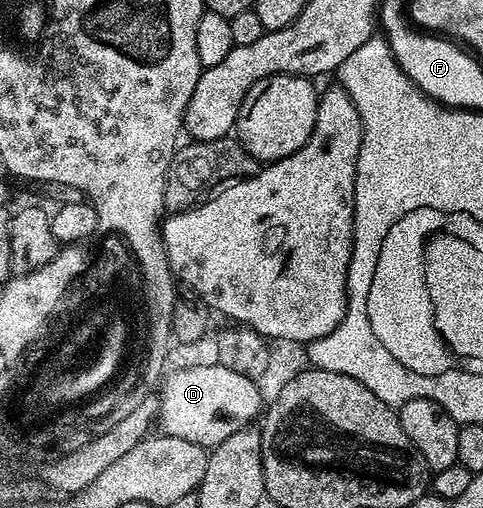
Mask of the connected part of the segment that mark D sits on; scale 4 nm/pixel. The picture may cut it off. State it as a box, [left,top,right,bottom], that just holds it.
[158,364,262,449]

